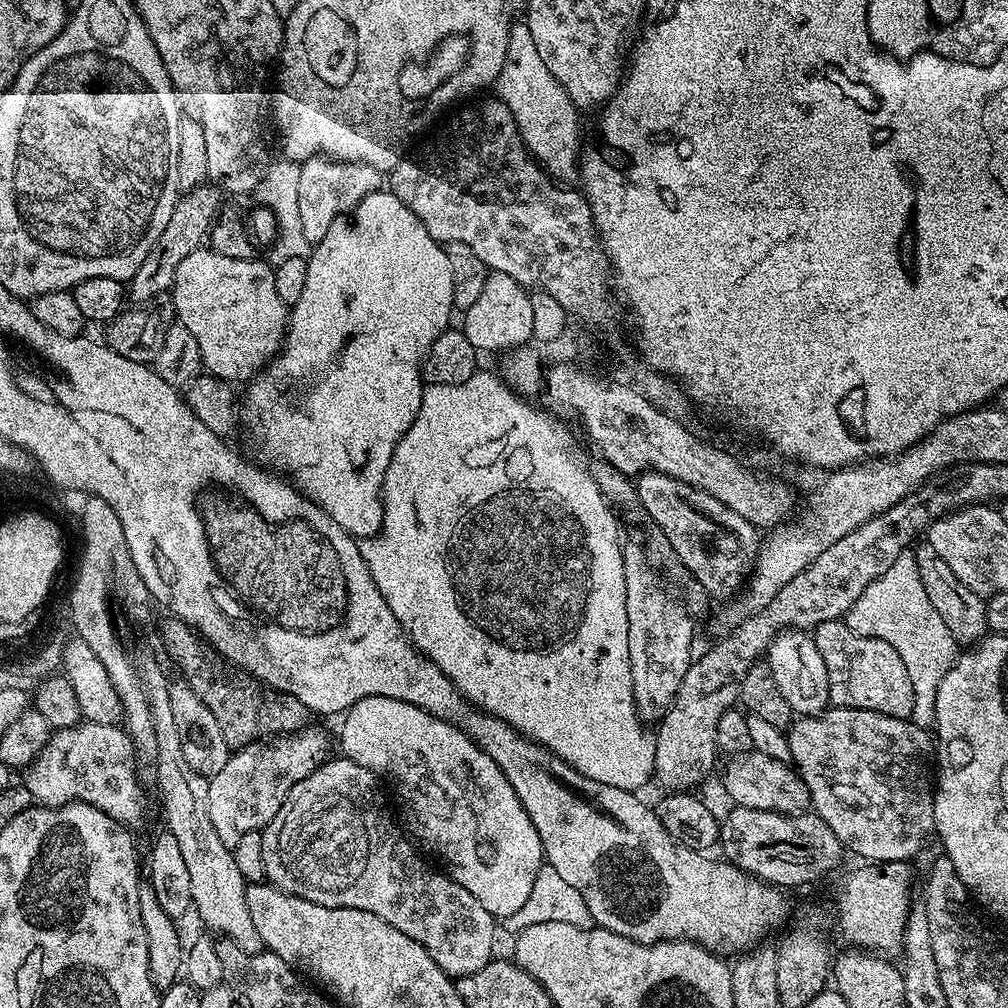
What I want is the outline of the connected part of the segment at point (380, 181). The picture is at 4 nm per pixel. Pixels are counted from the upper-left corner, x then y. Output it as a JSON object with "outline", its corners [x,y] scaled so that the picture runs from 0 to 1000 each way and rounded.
{"outline":[[[327,154],[310,155],[301,160],[296,177],[296,209],[304,236],[311,244],[319,240],[319,236],[323,236],[323,228],[327,228],[327,223],[331,221],[331,216],[350,210],[359,196],[378,189],[382,183],[382,172],[366,163],[330,158]]]}

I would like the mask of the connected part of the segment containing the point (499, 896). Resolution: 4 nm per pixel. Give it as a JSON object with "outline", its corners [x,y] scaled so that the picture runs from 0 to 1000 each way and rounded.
{"outline":[[[364,690],[340,707],[339,714],[337,742],[341,746],[338,747],[355,756],[355,760],[363,760],[374,771],[393,777],[393,786],[409,816],[408,832],[415,837],[417,833],[418,842],[426,841],[444,853],[445,862],[456,861],[455,868],[461,874],[476,877],[474,888],[477,893],[486,895],[489,906],[503,907],[516,902],[530,880],[534,863],[542,856],[540,840],[534,831],[534,823],[530,823],[530,815],[526,815],[526,808],[522,808],[518,796],[514,796],[514,788],[510,788],[510,780],[506,780],[494,756],[490,756],[490,752],[479,746],[456,722],[395,692]]]}

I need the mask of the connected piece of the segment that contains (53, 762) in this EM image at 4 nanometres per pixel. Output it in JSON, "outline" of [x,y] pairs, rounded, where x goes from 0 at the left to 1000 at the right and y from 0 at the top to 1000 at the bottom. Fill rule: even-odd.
{"outline":[[[80,716],[74,722],[57,722],[49,729],[46,740],[23,767],[24,778],[32,786],[40,786],[36,790],[35,797],[46,802],[63,802],[65,798],[88,798],[97,804],[101,804],[109,812],[113,812],[135,823],[135,820],[143,813],[143,805],[147,802],[147,794],[143,791],[143,782],[135,771],[137,759],[135,757],[135,745],[131,739],[131,733],[127,731],[122,721],[114,718],[89,718]]]}

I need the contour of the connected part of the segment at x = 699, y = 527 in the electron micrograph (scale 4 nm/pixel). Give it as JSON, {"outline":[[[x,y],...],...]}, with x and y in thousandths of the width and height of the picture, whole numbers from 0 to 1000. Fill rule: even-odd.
{"outline":[[[642,466],[630,473],[629,479],[634,503],[639,503],[640,510],[647,515],[646,519],[665,534],[669,550],[700,584],[703,592],[729,592],[740,575],[738,559],[749,557],[756,540],[755,529],[749,522],[728,510],[728,506],[716,502],[712,494],[673,474],[662,472],[660,468]]]}

